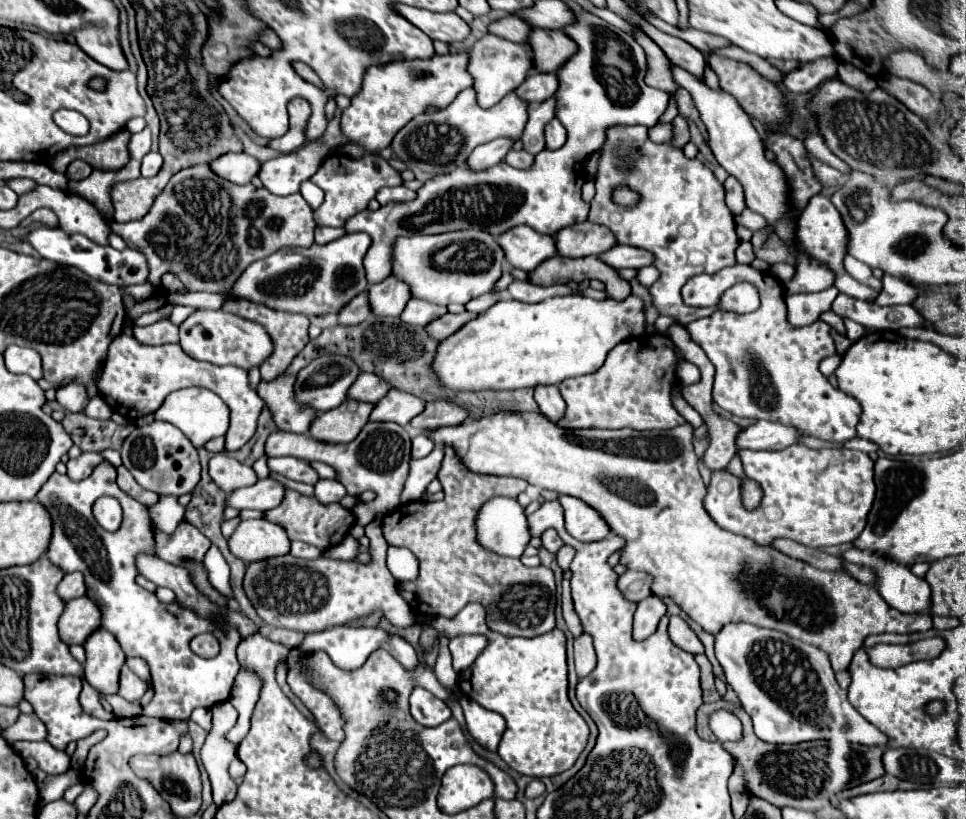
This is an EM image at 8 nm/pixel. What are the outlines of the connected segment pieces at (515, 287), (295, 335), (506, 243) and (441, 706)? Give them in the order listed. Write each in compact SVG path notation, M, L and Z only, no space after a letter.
M512 282L508 286L508 294L510 298L514 300L520 300L520 302L542 302L546 298L554 298L554 296L570 296L572 294L572 288L570 286L534 286L530 282Z
M238 298L238 300L230 300L222 306L224 312L230 312L230 314L236 314L240 318L246 318L246 320L252 320L260 326L266 328L270 340L274 342L274 354L268 356L262 366L260 366L260 372L262 372L262 380L270 382L272 378L278 378L280 374L286 372L286 368L290 366L290 362L294 360L294 356L308 344L308 320L304 314L294 314L294 312L282 312L282 310L272 310L268 306L260 306L256 302L250 302L250 300L244 300L244 298Z
M518 226L508 230L508 234L500 234L498 244L504 250L506 262L526 272L532 272L540 262L556 252L552 236L536 234L528 226Z
M416 686L412 690L410 712L412 712L414 720L420 722L422 726L438 726L452 716L450 708L446 706L444 700L436 698L434 694L430 694L428 690L424 690L420 686Z

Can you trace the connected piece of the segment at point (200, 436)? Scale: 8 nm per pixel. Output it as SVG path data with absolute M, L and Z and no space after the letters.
M184 388L184 390L176 390L154 412L154 420L164 420L164 422L170 422L176 428L180 428L184 432L184 436L196 448L204 446L204 442L208 442L214 436L224 436L226 430L228 430L228 418L230 418L228 406L224 406L224 402L216 394L212 394L210 390L204 390L204 388Z

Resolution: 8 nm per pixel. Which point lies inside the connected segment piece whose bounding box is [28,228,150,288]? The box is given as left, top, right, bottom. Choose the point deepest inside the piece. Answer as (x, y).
(124, 267)

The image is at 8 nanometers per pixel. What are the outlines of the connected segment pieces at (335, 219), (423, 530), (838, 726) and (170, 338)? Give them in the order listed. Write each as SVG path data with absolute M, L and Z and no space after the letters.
M334 152L330 154L320 170L312 176L314 184L320 184L322 190L326 192L326 198L318 210L314 210L314 220L318 226L342 226L346 218L352 214L366 210L368 202L376 196L376 192L384 186L400 186L402 178L400 174L380 156L380 154L368 154L368 158L360 160L350 160L346 154Z
M444 446L444 460L438 472L438 480L444 486L444 498L440 502L410 502L398 506L394 512L382 518L382 534L390 546L408 548L420 562L420 572L412 582L398 582L398 594L412 606L416 614L441 615L453 618L470 602L480 602L488 614L490 630L504 634L504 636L524 636L534 638L546 634L554 628L554 604L556 604L556 584L554 574L546 566L526 568L520 560L504 558L484 550L476 538L476 518L480 508L492 500L494 496L508 496L516 498L520 492L526 490L526 482L520 478L508 476L490 476L490 474L476 474L462 464L462 458L454 452L452 446Z
M740 622L740 624L728 624L724 626L724 630L720 630L720 634L716 634L716 658L724 668L726 682L738 694L742 708L752 716L756 736L764 742L798 744L808 740L832 740L838 736L854 744L880 746L880 748L886 748L890 742L890 738L884 732L880 732L852 708L852 704L846 700L846 690L842 690L836 684L828 656L814 646L794 640L778 630L758 628L754 624Z
M160 320L152 326L134 326L134 336L142 344L172 344L178 342L178 326L170 320Z

